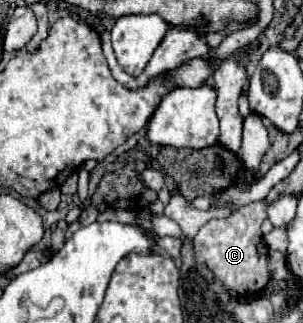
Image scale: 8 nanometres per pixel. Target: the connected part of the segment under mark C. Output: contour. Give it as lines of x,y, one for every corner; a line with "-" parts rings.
257,201
239,207
225,219
211,219
199,229
199,233
193,239
197,261
205,263
215,273
215,277
225,287
229,287
231,293
245,295
245,293
263,291
263,287
269,283
267,247
261,239
263,237
261,223
267,219
265,207
267,207
265,201

